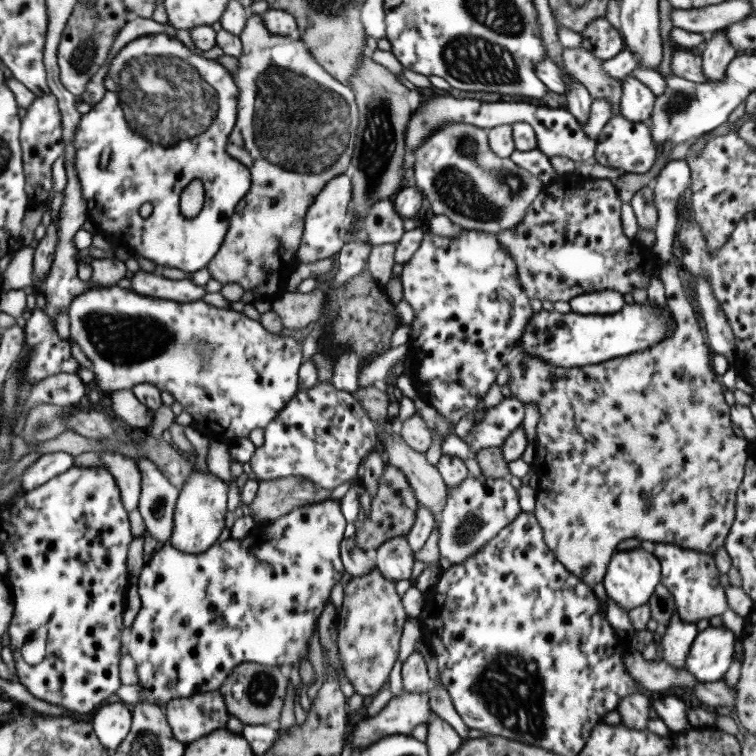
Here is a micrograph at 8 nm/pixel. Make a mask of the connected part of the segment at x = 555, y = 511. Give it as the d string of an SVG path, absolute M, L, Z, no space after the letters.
M674 263L660 267L659 275L664 285L666 304L675 320L675 331L652 348L646 348L642 352L634 352L632 355L608 359L594 366L573 367L567 370L546 364L542 359L526 355L522 349L518 349L507 365L510 371L507 384L511 394L520 399L524 406L529 402L536 403L540 411L540 419L536 427L535 453L530 465L536 468L535 474L538 477L533 512L542 527L544 542L550 548L550 552L554 552L554 556L558 557L558 562L568 572L578 576L578 580L586 584L590 590L593 590L598 583L603 582L608 564L612 556L618 552L618 544L622 540L628 540L628 538L637 538L639 541L650 540L654 543L672 544L715 556L718 548L724 546L735 519L736 490L740 488L740 482L743 481L745 462L750 456L748 452L749 440L734 434L731 406L724 400L724 385L711 365L712 351L709 344L704 343L704 334L700 331L696 313L685 295L685 288L678 272L679 268L680 266Z

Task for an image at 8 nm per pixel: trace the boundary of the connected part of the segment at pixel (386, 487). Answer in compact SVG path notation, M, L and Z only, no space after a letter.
M387 464L380 477L379 487L374 498L371 502L369 519L361 522L358 525L359 529L355 532L356 544L369 553L373 553L387 540L398 536L408 536L410 529L416 522L416 506L418 506L418 501L406 475L399 468L390 464Z

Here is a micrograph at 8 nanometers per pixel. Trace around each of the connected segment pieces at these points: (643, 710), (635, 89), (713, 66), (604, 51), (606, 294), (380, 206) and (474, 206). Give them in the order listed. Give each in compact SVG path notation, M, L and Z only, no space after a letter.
M641 691L618 702L615 710L620 714L621 724L624 724L626 728L646 729L651 719L650 699L649 693Z
M630 75L621 86L620 116L633 123L644 123L651 118L656 97L650 88Z
M724 29L708 35L699 53L703 58L702 72L710 82L722 80L722 77L726 76L728 64L738 54Z
M597 18L580 32L583 38L582 49L591 52L599 59L610 60L625 49L623 35L606 18Z
M614 290L582 294L569 300L576 314L616 314L625 305L624 296Z
M392 198L375 202L366 216L364 228L372 245L397 243L404 232L403 218L394 210Z
M446 123L435 128L414 157L415 187L428 198L432 211L474 231L496 234L518 227L545 184L509 157L496 156L489 148L487 129L470 124Z

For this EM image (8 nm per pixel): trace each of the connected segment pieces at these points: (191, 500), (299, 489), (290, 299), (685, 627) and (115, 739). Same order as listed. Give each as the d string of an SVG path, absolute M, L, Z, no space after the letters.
M190 453L186 457L193 464L193 469L179 490L173 514L173 533L169 543L179 552L204 554L218 542L218 536L226 528L224 519L227 512L227 484L210 470L204 473L196 469L195 453Z
M286 477L259 481L254 501L249 505L251 514L257 514L262 524L279 519L295 508L328 501L330 489L323 489L304 477Z
M319 288L308 293L286 292L274 298L271 308L282 319L283 326L302 330L320 318L325 293Z
M676 614L658 635L659 657L677 670L684 669L691 644L698 634L694 623L682 622Z
M122 702L102 704L90 719L98 740L113 752L131 729L132 711Z

